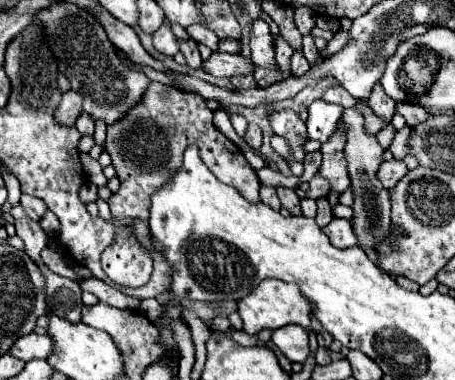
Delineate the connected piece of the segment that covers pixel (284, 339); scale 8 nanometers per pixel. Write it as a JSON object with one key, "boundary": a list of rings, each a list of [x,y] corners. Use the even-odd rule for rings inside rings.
{"boundary":[[[285,325],[281,329],[275,329],[271,341],[293,363],[295,361],[305,363],[305,359],[311,353],[311,349],[309,349],[309,331],[303,329],[301,325]]]}

